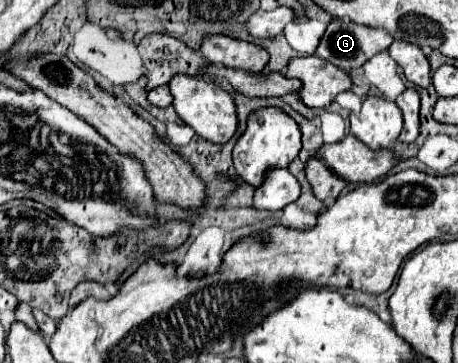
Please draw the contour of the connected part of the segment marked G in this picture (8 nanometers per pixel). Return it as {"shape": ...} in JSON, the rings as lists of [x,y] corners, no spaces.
{"shape":[[[333,19],[317,47],[317,57],[343,71],[363,67],[371,57],[387,51],[395,39],[385,29],[361,27],[357,23]]]}

